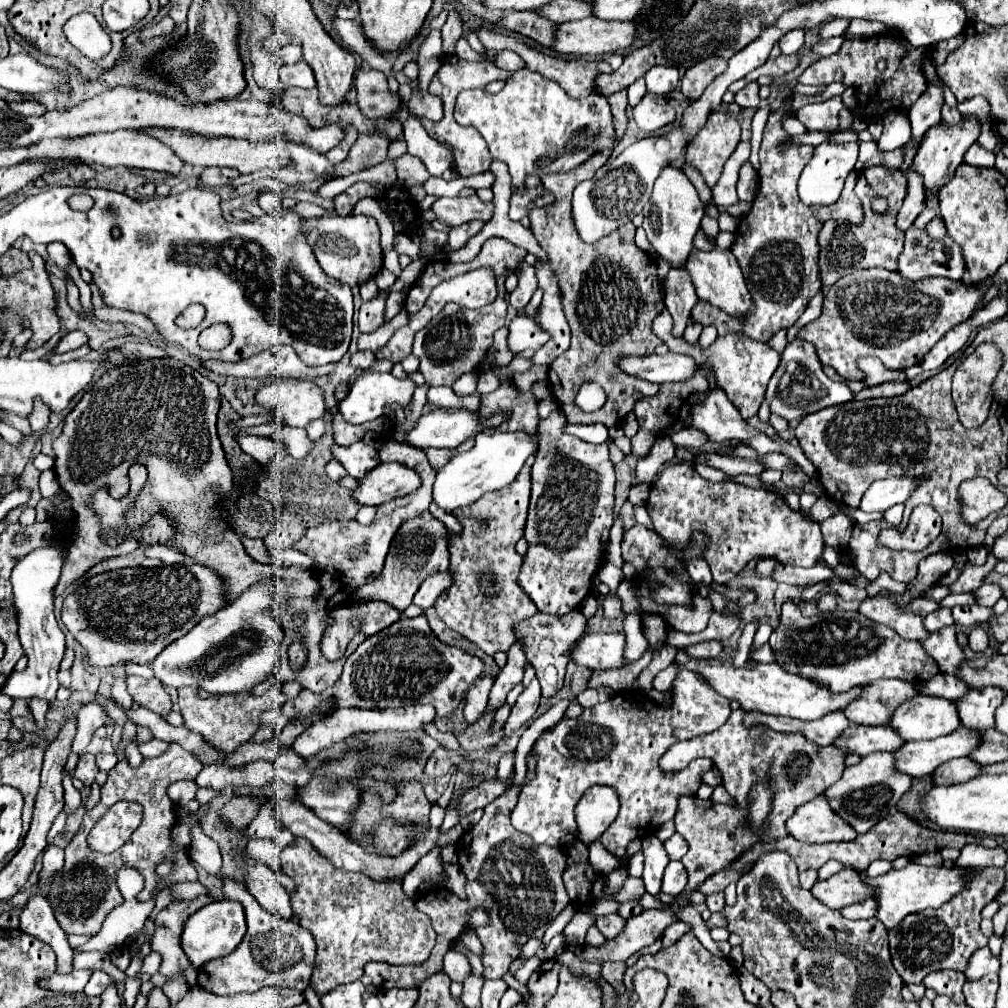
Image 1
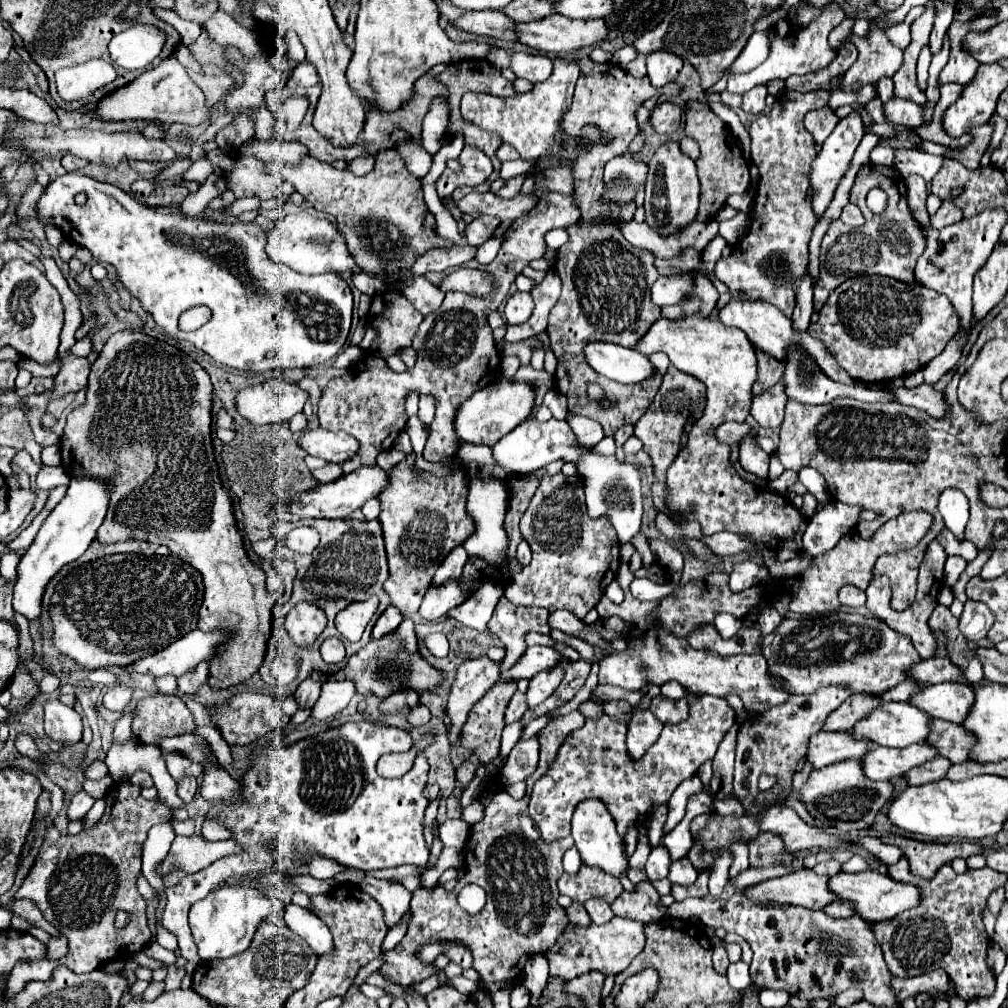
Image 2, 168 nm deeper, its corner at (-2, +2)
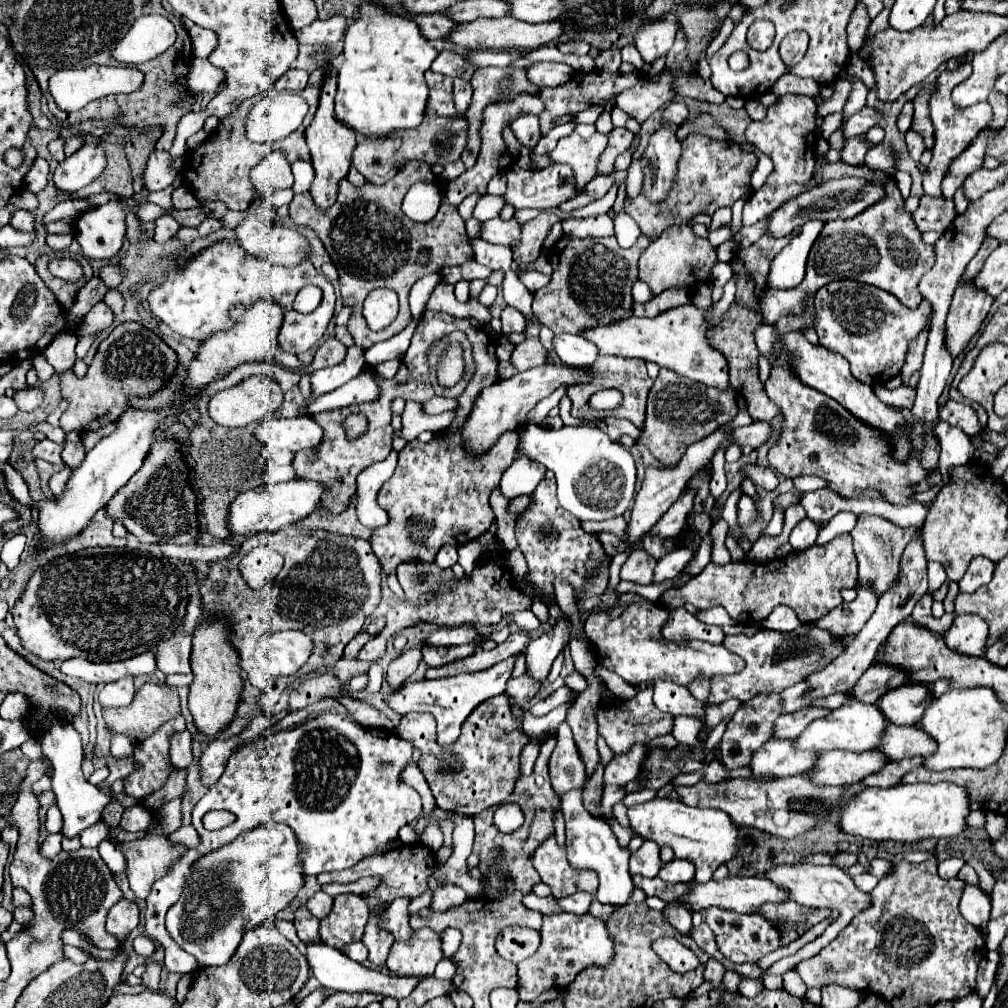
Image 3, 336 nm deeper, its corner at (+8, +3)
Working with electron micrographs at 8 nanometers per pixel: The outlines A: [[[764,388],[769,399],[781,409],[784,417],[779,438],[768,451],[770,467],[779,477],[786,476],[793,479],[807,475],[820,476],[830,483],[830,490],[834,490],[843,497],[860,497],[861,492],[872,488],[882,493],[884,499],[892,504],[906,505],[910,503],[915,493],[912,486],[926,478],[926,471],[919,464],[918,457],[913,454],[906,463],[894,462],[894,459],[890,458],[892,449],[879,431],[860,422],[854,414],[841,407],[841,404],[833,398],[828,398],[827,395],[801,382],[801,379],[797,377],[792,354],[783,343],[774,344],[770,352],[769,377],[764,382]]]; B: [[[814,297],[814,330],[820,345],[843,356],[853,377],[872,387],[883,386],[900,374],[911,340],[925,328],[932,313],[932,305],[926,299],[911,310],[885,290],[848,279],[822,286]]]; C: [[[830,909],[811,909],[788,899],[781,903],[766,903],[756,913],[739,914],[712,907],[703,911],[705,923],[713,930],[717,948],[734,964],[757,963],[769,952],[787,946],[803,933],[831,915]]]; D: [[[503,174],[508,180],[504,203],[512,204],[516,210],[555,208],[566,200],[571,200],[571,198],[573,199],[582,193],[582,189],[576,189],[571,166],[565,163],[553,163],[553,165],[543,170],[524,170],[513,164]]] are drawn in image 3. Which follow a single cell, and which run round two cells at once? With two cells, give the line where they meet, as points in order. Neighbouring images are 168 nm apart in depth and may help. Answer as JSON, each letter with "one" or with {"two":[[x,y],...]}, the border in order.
{"A":"one","B":"one","C":{"two":[[756,912],[765,917],[782,934],[781,945]]},"D":"one"}

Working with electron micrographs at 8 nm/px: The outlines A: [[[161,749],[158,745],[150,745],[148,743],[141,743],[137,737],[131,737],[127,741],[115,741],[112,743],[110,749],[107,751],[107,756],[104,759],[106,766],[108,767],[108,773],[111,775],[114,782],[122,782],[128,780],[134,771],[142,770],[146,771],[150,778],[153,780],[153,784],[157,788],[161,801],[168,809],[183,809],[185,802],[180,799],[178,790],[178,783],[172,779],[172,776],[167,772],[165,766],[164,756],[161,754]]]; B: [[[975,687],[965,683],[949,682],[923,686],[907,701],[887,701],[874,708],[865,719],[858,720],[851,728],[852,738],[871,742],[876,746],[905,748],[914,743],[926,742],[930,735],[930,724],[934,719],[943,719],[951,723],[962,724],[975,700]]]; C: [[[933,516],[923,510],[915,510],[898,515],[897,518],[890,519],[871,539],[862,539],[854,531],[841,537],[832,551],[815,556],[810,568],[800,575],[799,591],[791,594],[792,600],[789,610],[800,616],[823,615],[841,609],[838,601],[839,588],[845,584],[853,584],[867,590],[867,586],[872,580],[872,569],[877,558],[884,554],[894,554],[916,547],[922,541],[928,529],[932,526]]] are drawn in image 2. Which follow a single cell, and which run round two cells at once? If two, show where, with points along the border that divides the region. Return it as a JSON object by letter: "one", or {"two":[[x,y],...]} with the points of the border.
{"A":"one","B":{"two":[[907,700],[921,709],[934,718]]},"C":"one"}

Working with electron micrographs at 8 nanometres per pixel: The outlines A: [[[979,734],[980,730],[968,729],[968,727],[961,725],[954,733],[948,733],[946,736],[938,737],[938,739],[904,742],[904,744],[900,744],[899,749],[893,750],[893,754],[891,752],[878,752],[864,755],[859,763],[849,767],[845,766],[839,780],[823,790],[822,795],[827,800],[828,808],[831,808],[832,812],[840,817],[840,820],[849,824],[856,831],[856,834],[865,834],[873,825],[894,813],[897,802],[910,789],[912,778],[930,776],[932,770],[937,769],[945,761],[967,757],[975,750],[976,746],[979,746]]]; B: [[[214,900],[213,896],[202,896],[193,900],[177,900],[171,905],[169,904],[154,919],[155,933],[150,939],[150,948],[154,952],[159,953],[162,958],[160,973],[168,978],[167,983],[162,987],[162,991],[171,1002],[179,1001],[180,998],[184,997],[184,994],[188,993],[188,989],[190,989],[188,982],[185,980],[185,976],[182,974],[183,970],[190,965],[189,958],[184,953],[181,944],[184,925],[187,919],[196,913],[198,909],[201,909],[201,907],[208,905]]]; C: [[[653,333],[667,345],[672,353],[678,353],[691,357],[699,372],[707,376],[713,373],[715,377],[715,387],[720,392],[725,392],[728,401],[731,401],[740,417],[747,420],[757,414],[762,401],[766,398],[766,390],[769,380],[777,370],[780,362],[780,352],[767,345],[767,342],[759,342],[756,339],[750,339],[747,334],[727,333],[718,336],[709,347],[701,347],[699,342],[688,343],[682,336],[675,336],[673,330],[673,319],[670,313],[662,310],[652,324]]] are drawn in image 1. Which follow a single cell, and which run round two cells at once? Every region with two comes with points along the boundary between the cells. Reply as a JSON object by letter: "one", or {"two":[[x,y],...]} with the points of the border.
{"A":{"two":[[892,754],[892,766],[897,771],[904,772],[912,777]]},"B":"one","C":"one"}

